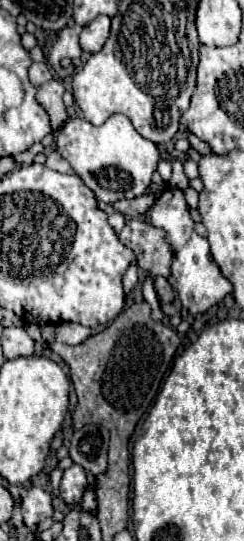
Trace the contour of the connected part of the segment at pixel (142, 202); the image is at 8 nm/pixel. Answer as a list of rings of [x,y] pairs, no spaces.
[[[143,194],[131,200],[122,199],[114,204],[114,208],[128,218],[142,216],[154,204],[155,199],[154,195]]]

